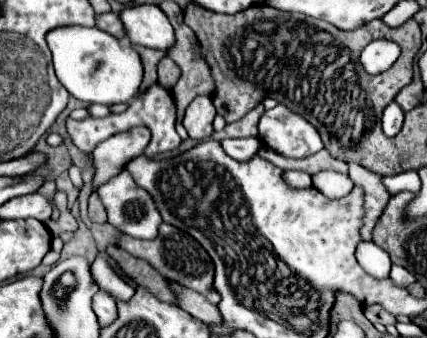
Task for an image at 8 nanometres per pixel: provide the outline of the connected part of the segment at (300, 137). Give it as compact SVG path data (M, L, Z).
M284 105L264 111L258 123L258 137L272 151L292 159L310 157L324 147L318 131Z

